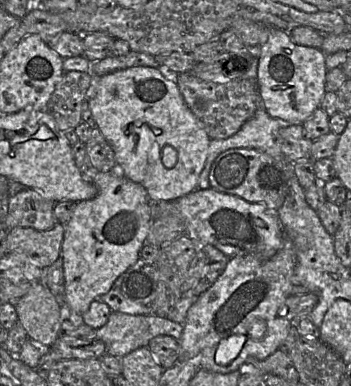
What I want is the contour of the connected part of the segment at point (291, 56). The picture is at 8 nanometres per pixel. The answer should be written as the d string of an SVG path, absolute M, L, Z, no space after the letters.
M270 28L267 41L260 47L258 59L257 87L266 112L274 119L285 124L302 125L319 108L326 92L326 55L321 49L295 44L288 32Z

